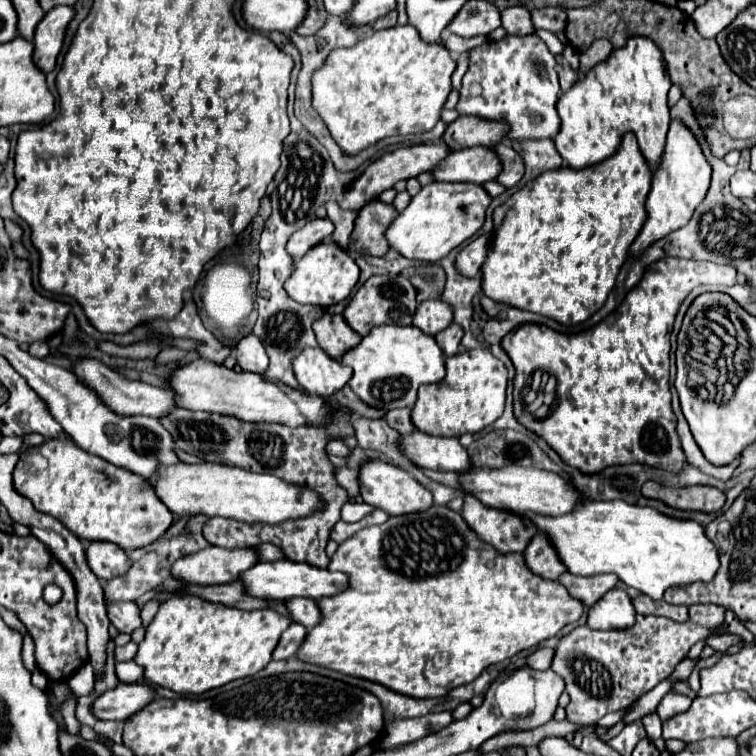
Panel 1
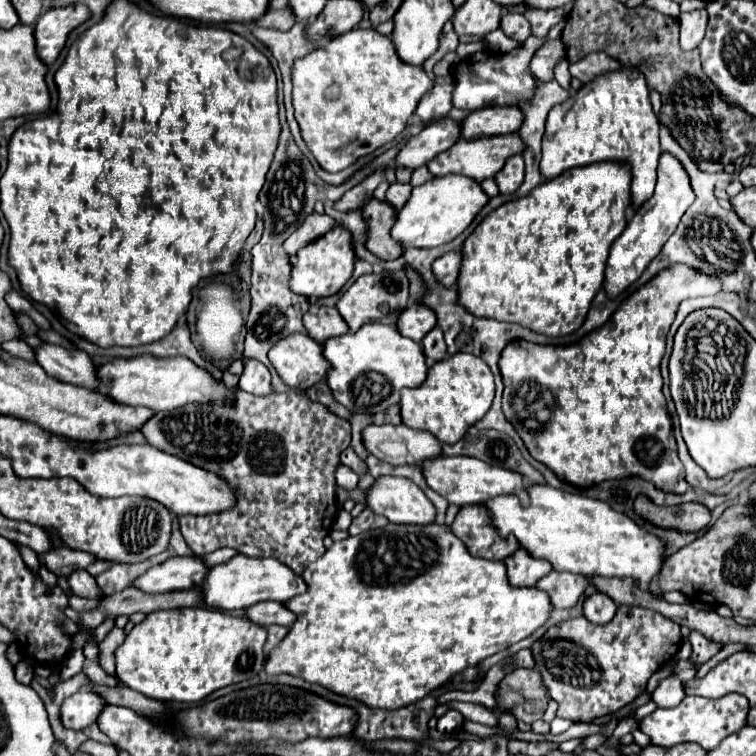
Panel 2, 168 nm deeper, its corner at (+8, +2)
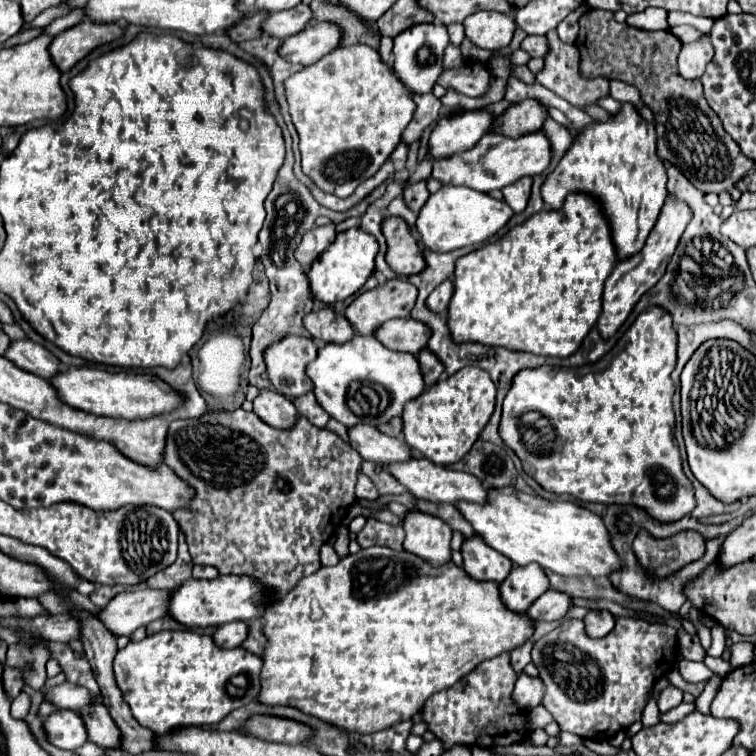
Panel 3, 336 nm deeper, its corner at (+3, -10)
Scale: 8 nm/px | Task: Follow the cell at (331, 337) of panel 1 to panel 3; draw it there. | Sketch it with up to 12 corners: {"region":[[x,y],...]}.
{"region":[[330,306],[306,314],[312,338],[348,342],[354,328]]}

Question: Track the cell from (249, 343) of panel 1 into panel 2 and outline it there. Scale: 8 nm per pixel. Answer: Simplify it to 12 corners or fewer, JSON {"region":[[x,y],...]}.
{"region":[[245,360],[239,388],[271,394],[271,376],[259,360]]}

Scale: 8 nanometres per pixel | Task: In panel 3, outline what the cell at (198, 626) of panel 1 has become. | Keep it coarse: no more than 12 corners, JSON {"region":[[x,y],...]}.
{"region":[[164,630],[114,678],[134,720],[206,728],[260,692],[262,658]]}

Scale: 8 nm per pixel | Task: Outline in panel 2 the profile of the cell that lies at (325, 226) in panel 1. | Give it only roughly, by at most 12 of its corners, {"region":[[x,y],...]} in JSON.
{"region":[[309,214],[285,240],[283,248],[295,258],[299,248],[335,226],[327,214]]}

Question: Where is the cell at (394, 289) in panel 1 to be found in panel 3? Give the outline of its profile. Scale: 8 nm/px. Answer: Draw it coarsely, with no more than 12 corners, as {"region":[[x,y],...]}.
{"region":[[392,278],[362,292],[346,318],[362,336],[408,318],[418,290]]}

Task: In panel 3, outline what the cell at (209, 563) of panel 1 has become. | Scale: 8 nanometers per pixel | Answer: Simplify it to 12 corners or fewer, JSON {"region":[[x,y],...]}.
{"region":[[168,590],[120,592],[96,616],[114,636],[166,616]]}

